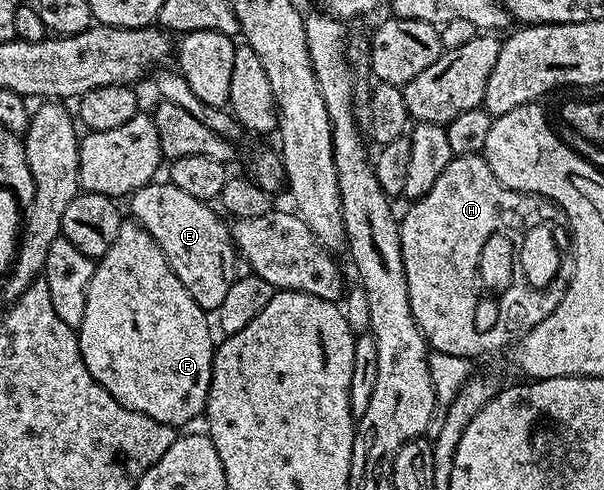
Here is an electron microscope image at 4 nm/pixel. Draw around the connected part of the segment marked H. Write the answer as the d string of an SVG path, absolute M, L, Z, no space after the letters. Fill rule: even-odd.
M484 154L454 155L453 160L443 169L443 173L439 173L439 178L435 180L435 185L431 185L429 192L412 200L408 204L409 212L400 216L401 252L407 277L407 297L411 313L419 329L425 334L426 344L433 351L451 353L464 359L486 354L485 343L481 343L481 339L473 335L473 264L487 238L498 231L499 217L509 205L515 205L513 190L503 186L495 177L495 173L491 173L491 165L487 165Z

